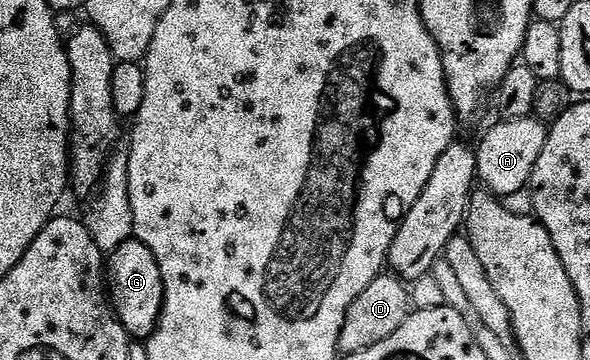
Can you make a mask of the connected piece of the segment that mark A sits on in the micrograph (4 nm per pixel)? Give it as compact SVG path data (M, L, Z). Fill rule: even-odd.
M534 116L512 120L511 122L498 120L495 123L495 126L483 136L482 143L477 143L476 146L478 151L478 177L481 185L486 185L483 187L489 193L495 196L505 196L512 192L520 192L529 187L532 168L536 168L536 160L540 160L540 152L544 152L548 126L545 121L539 120Z

